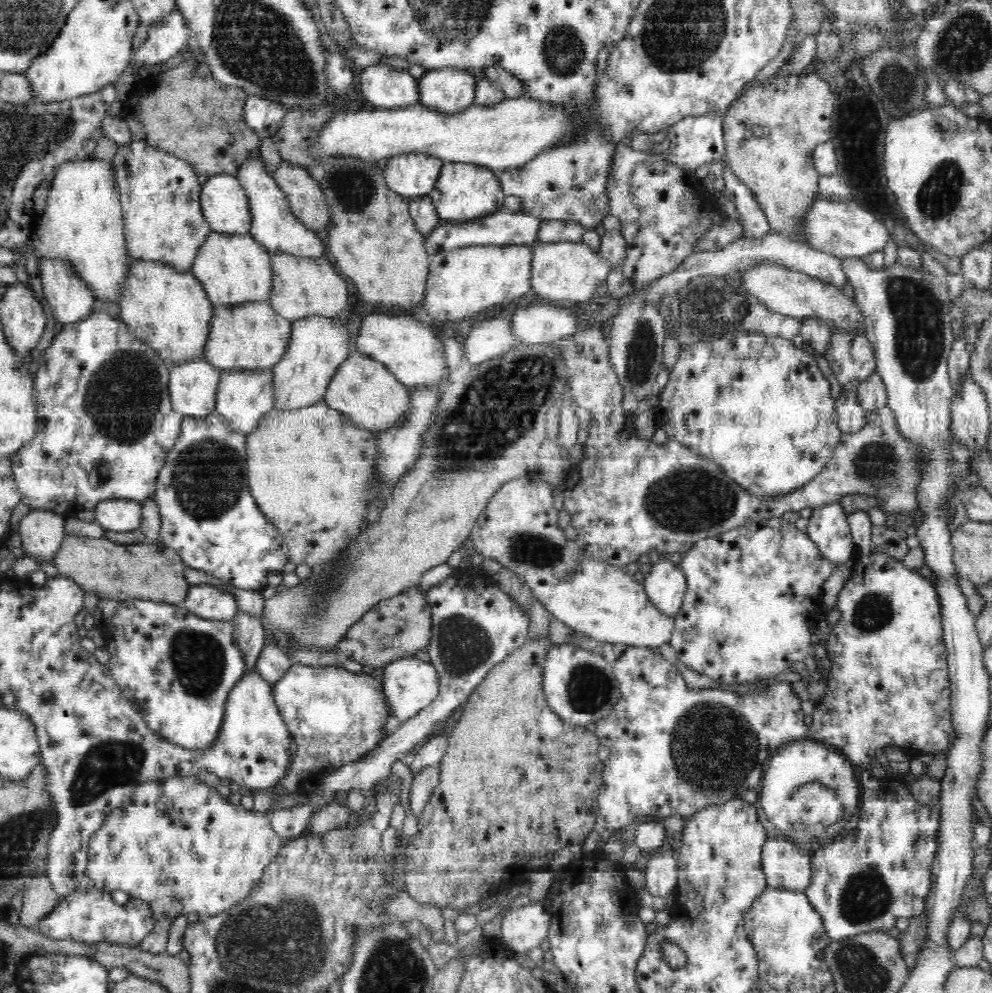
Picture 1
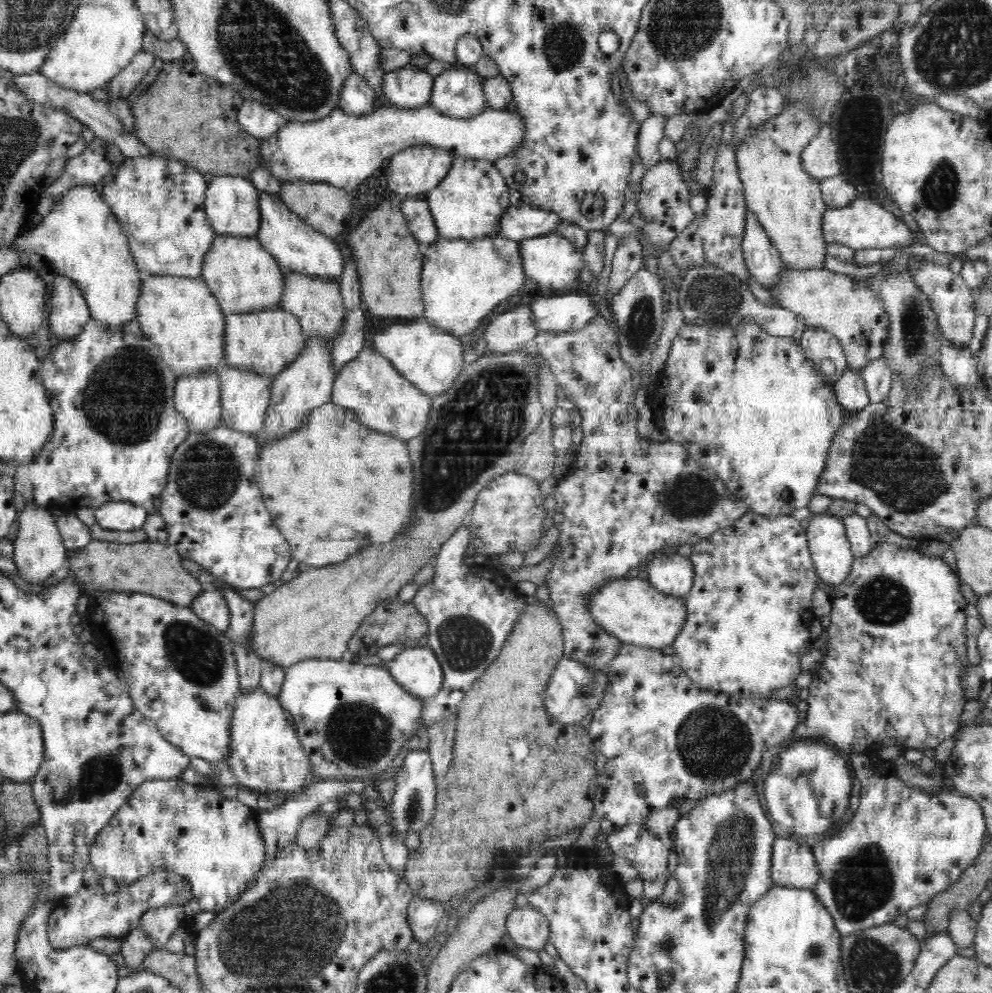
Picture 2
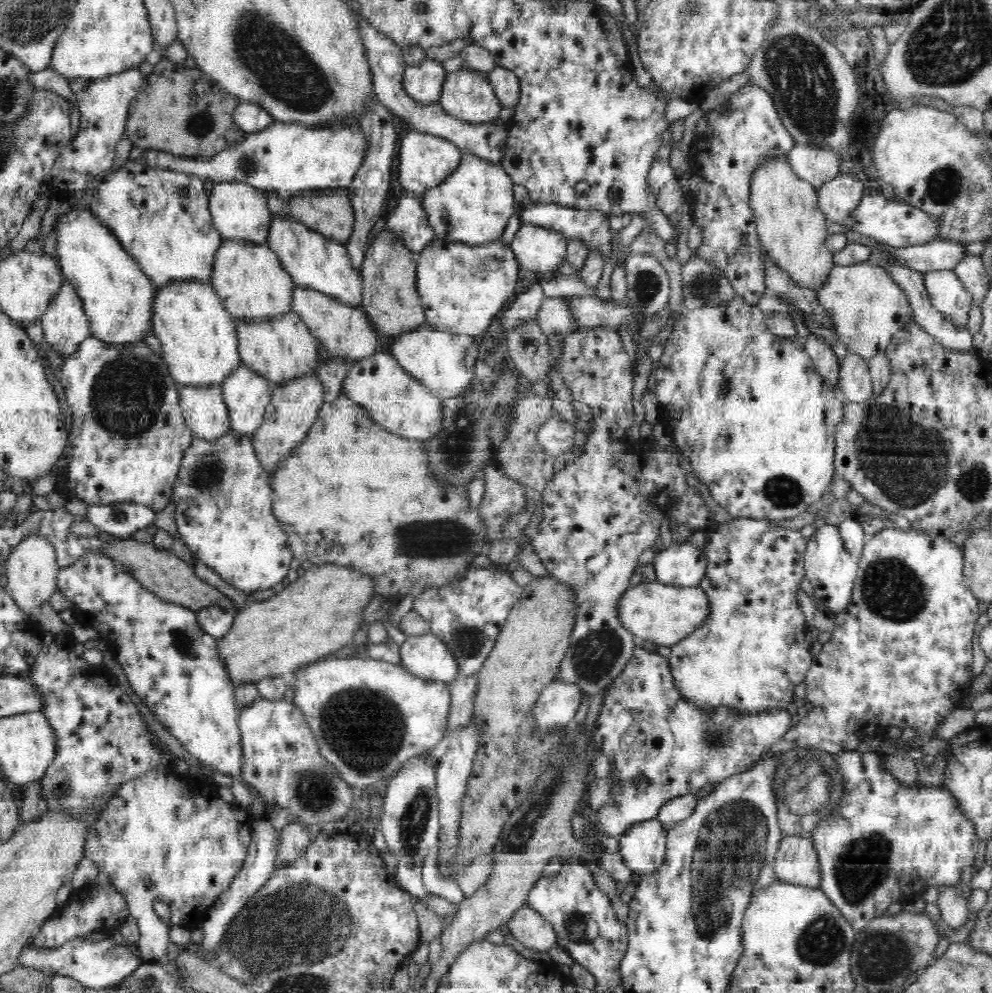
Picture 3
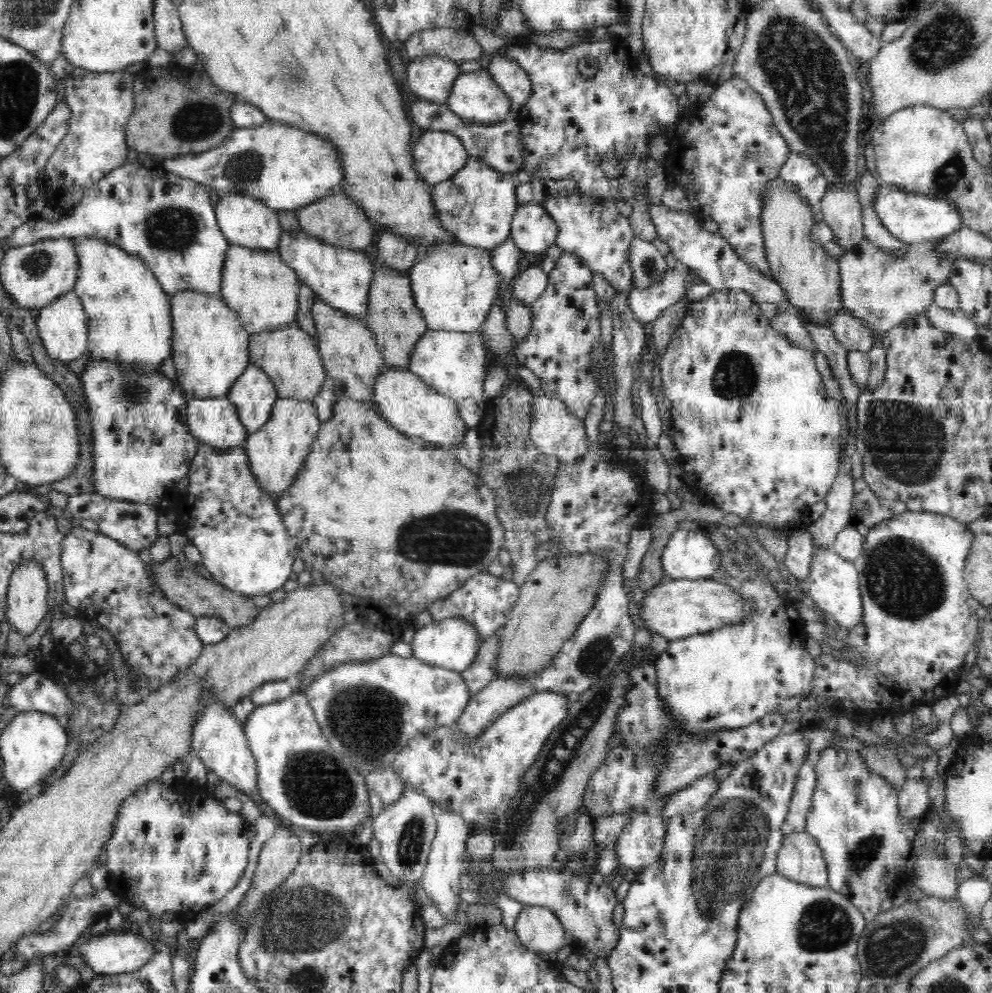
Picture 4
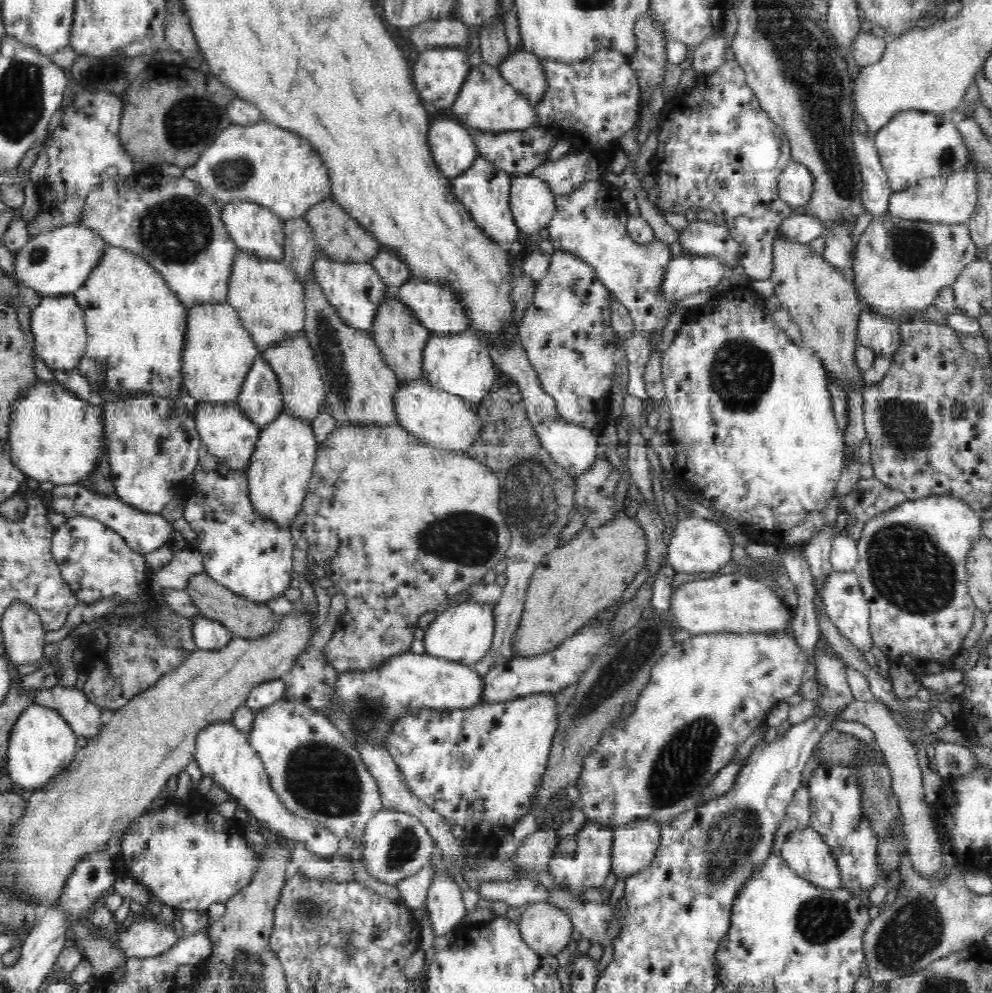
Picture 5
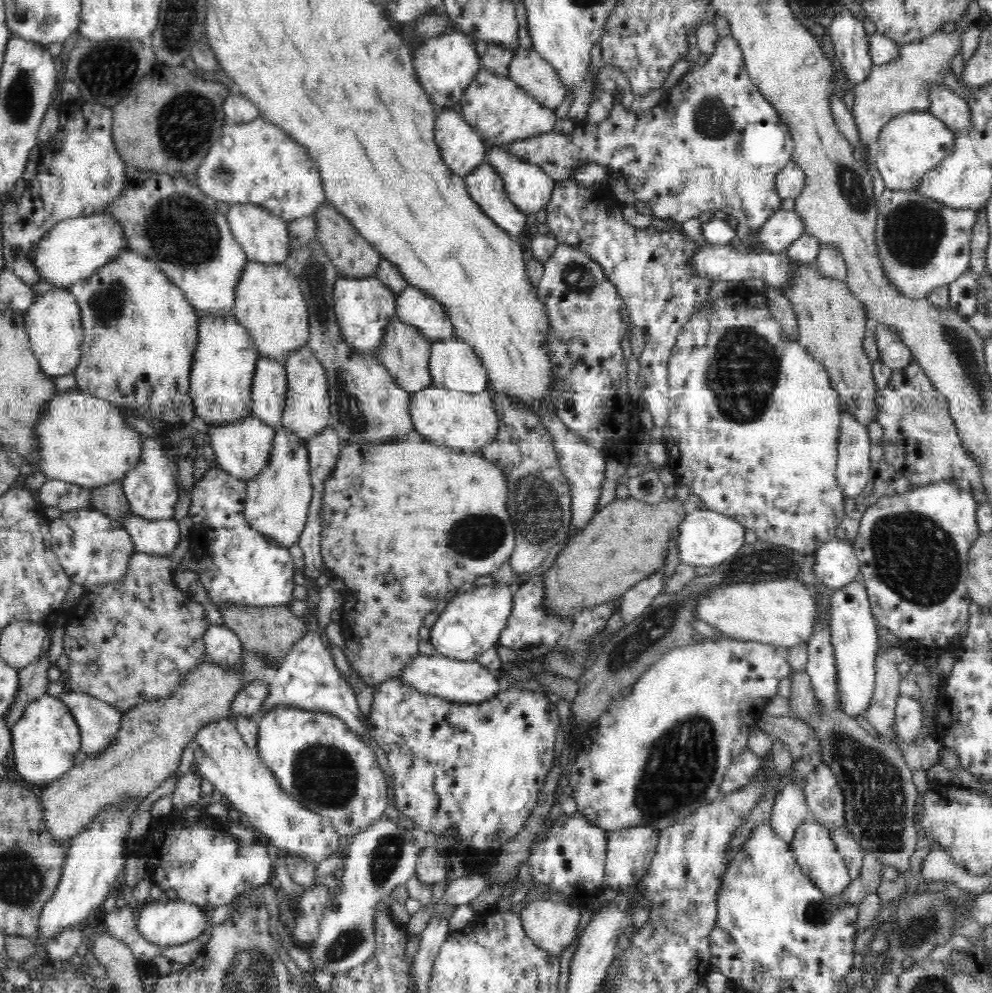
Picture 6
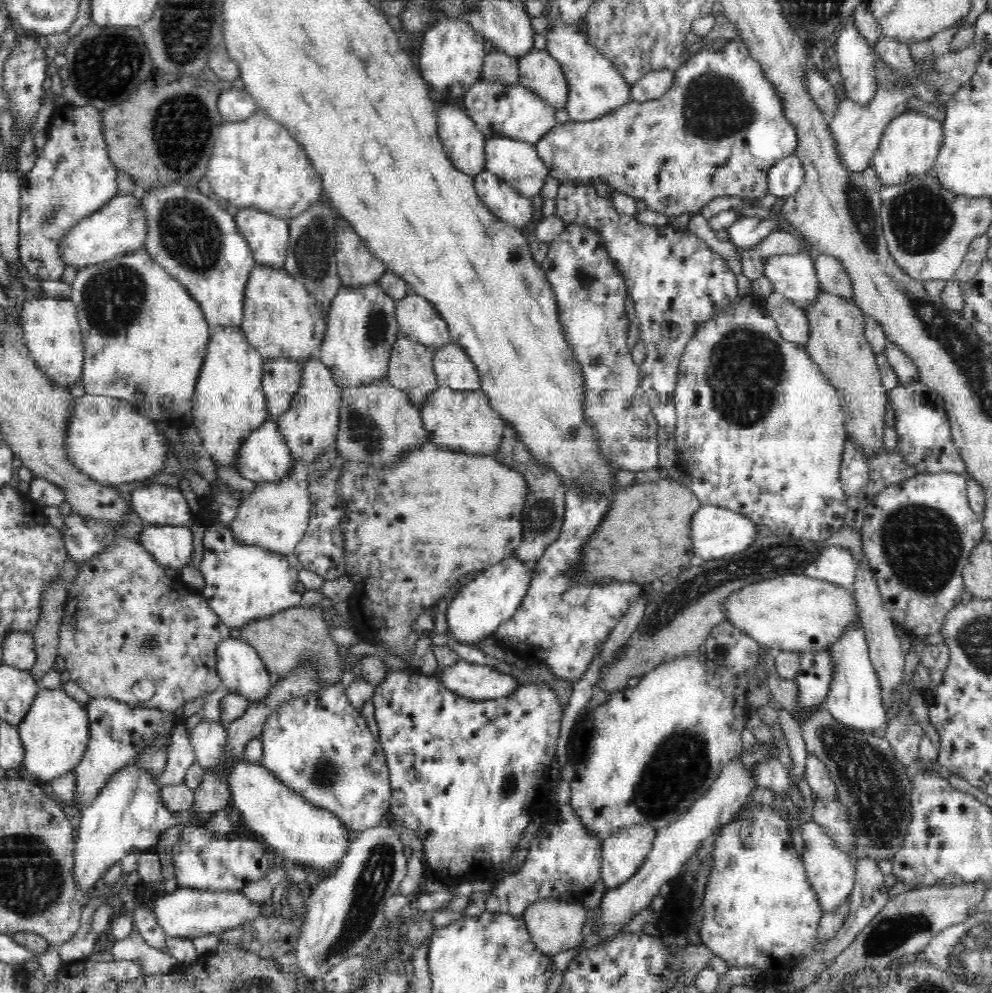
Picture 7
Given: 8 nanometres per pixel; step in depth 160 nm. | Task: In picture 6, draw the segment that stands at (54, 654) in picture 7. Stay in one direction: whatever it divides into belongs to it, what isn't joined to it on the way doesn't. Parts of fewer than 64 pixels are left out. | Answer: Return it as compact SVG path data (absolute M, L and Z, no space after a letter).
M44 650L44 653L40 654L36 660L19 669L18 681L21 682L21 690L14 699L12 710L2 719L8 727L14 727L14 724L23 716L27 706L47 694L50 684L47 672L51 666L51 662L48 662L45 657Z

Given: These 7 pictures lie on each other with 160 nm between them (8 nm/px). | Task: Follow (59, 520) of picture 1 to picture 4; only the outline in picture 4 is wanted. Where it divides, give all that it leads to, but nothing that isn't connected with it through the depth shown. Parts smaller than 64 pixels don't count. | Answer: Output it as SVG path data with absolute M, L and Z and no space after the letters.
M21 562L9 578L7 620L19 633L30 635L48 612L48 583L38 562Z

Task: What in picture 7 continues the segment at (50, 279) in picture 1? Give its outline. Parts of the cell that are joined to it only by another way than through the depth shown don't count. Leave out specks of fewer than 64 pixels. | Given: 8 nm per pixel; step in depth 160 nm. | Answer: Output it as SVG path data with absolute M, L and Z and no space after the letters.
M45 294L38 299L24 301L19 322L23 328L26 347L38 368L44 371L50 380L66 387L80 381L85 350L76 305L70 299Z

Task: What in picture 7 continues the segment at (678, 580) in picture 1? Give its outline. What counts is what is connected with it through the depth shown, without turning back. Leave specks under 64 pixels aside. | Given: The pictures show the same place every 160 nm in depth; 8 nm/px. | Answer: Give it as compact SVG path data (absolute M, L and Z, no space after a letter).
M701 505L693 514L690 525L690 538L693 541L693 554L700 556L705 561L710 561L728 554L736 554L746 550L748 546L759 538L757 524L742 513L732 512L720 506Z

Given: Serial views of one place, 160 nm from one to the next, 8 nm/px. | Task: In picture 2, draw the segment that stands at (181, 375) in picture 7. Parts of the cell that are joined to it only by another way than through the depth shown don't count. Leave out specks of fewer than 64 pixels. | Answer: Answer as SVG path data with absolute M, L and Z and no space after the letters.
M94 185L72 187L55 198L56 206L44 216L38 226L30 226L25 229L22 235L12 244L13 248L22 254L40 254L49 263L55 274L72 279L78 288L83 292L86 299L91 319L102 323L107 331L125 331L124 325L136 318L137 300L141 294L143 283L138 271L136 262L133 260L130 247L127 242L127 235L123 232L122 226L115 218L114 212L108 208L106 200Z

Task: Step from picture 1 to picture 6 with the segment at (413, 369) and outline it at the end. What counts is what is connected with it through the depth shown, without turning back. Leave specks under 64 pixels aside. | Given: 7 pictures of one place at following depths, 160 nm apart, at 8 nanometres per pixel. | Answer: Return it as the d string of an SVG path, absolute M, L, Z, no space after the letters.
M458 337L432 343L429 369L433 384L451 391L478 394L489 388L482 360Z

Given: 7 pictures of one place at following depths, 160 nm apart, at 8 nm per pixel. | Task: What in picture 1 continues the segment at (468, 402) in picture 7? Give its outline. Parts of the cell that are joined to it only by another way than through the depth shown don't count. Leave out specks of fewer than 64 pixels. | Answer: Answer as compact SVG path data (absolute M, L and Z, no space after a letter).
M354 350L348 358L337 368L336 374L329 382L322 402L330 408L345 412L347 418L354 419L358 428L378 432L388 431L397 427L398 423L405 423L412 410L412 397L409 388L398 382L393 372L385 364L372 360L366 354Z

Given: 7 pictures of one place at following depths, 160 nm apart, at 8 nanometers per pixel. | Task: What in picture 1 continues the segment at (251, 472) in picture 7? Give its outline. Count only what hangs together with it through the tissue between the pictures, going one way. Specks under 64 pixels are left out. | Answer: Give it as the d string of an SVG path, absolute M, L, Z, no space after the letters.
M203 358L169 365L169 397L172 408L183 416L204 418L215 412L223 371Z

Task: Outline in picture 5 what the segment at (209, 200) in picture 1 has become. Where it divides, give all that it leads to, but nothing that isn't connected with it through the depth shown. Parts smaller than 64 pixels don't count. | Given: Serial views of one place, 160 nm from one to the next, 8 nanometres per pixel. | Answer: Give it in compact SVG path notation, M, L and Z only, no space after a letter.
M234 201L221 207L223 224L239 249L259 259L283 261L285 251L283 219L275 216L268 208L248 201Z

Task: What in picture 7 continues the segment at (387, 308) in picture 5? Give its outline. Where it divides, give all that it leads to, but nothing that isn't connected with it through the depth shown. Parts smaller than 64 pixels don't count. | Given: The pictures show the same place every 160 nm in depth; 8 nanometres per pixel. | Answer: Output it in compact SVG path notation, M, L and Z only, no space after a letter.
M398 334L389 356L386 378L400 391L406 391L412 405L420 408L433 390L439 387L433 371L435 350Z

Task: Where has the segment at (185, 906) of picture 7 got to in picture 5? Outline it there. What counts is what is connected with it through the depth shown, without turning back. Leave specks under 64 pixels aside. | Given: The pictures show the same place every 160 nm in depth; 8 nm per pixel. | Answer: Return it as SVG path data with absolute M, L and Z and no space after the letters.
M156 920L133 922L132 926L116 937L115 944L126 955L126 960L157 956L173 947L178 940L172 928Z

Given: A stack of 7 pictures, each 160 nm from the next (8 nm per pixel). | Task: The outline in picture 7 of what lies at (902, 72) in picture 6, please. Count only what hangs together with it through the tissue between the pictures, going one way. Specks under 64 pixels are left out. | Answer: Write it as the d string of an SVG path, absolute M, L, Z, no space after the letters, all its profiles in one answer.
M877 86L874 98L869 103L862 105L847 99L839 104L834 116L828 118L828 127L838 149L838 159L840 163L844 163L846 170L852 173L868 170L868 164L874 157L874 152L879 148L880 140L889 122L908 111L906 100L909 97L906 89L902 87L892 89L892 87Z

